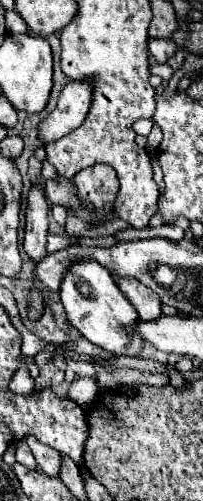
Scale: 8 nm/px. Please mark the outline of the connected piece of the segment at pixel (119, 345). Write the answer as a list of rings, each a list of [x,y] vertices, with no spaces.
[[[93,259],[73,263],[61,281],[59,295],[69,323],[95,347],[117,357],[141,355],[145,343],[143,339],[139,339],[139,335],[135,335],[135,323],[139,323],[139,315],[131,307],[123,291],[113,283],[113,277],[105,267],[101,267]]]

